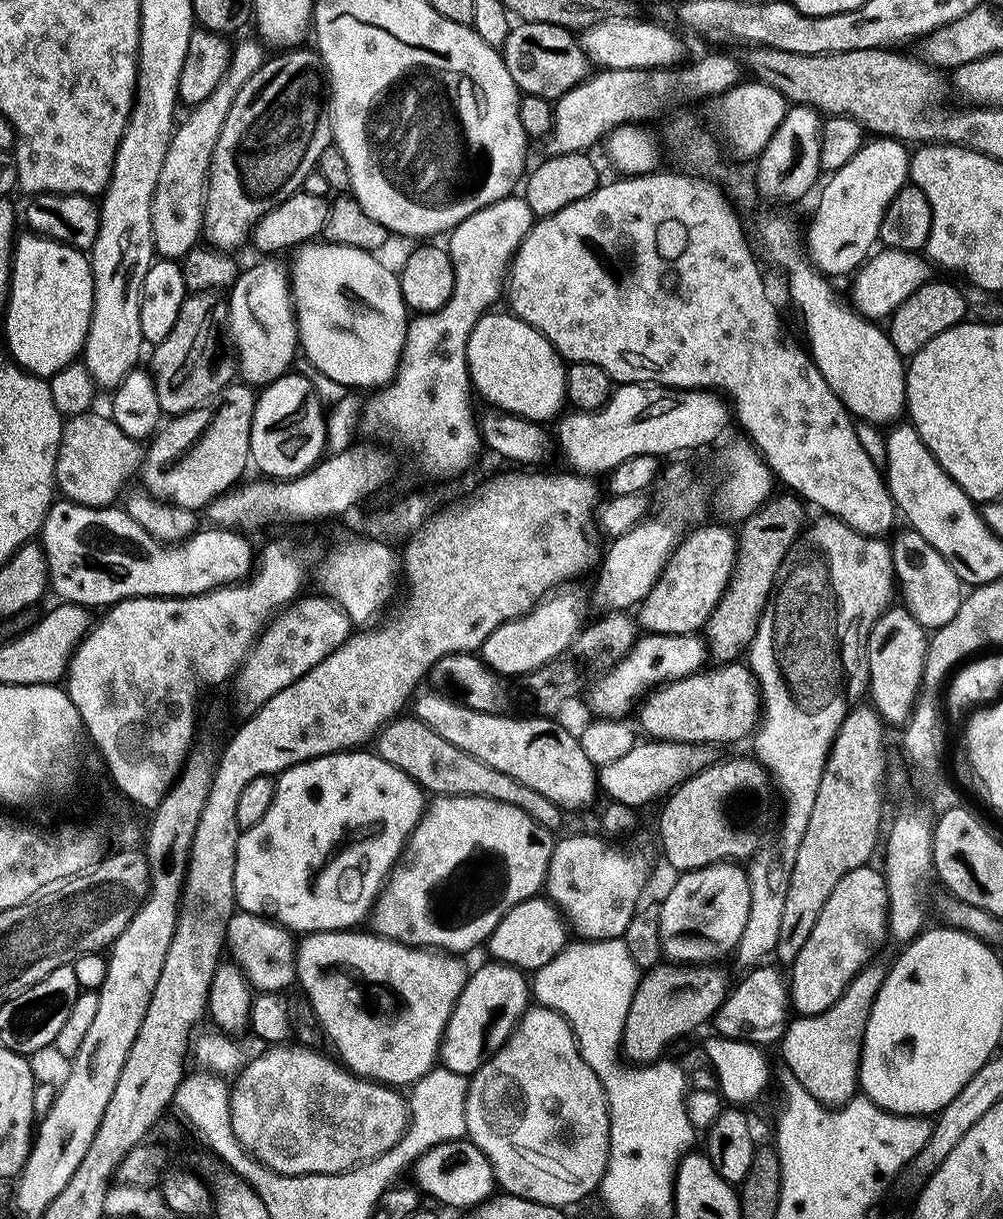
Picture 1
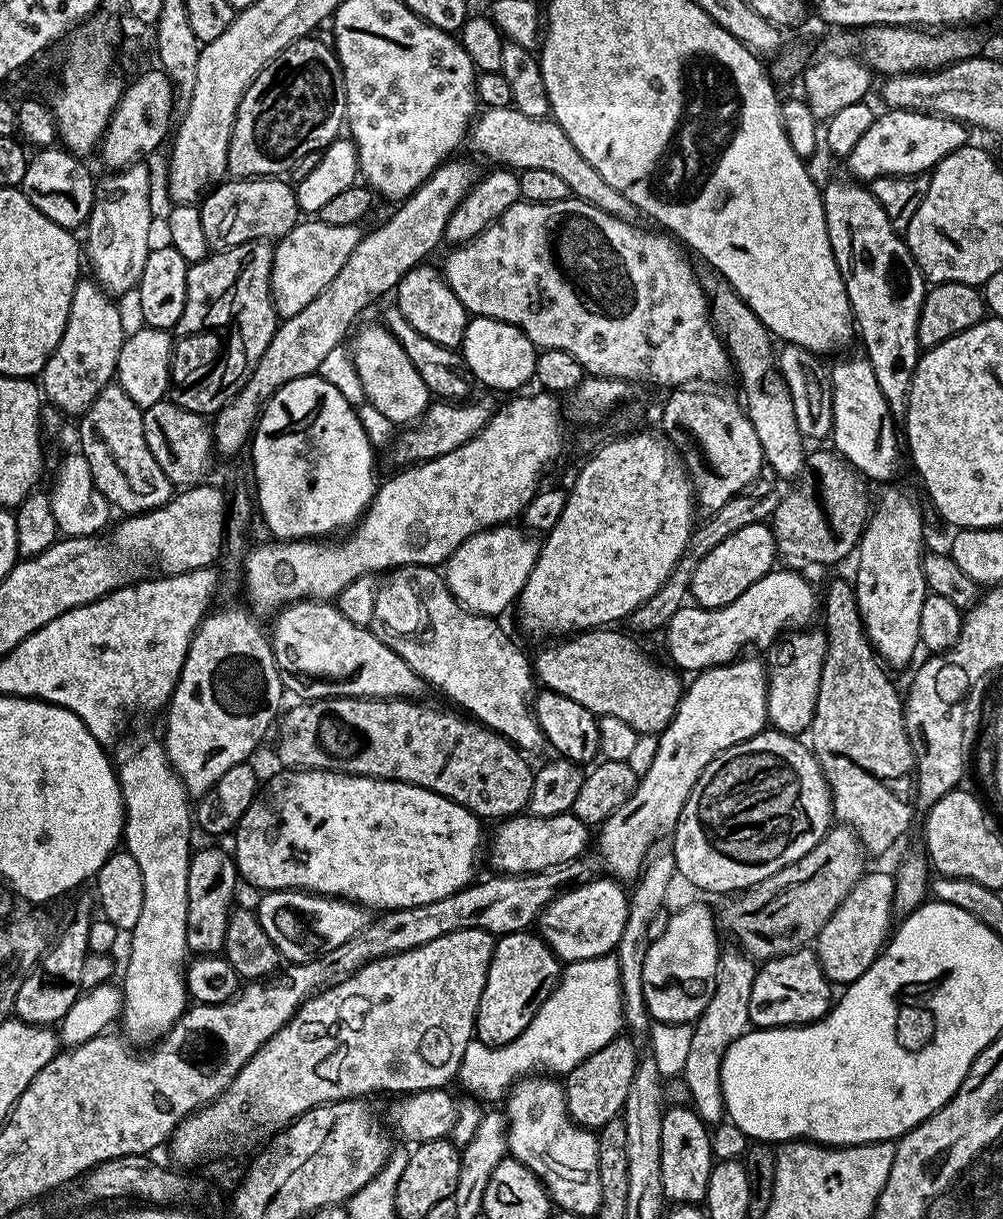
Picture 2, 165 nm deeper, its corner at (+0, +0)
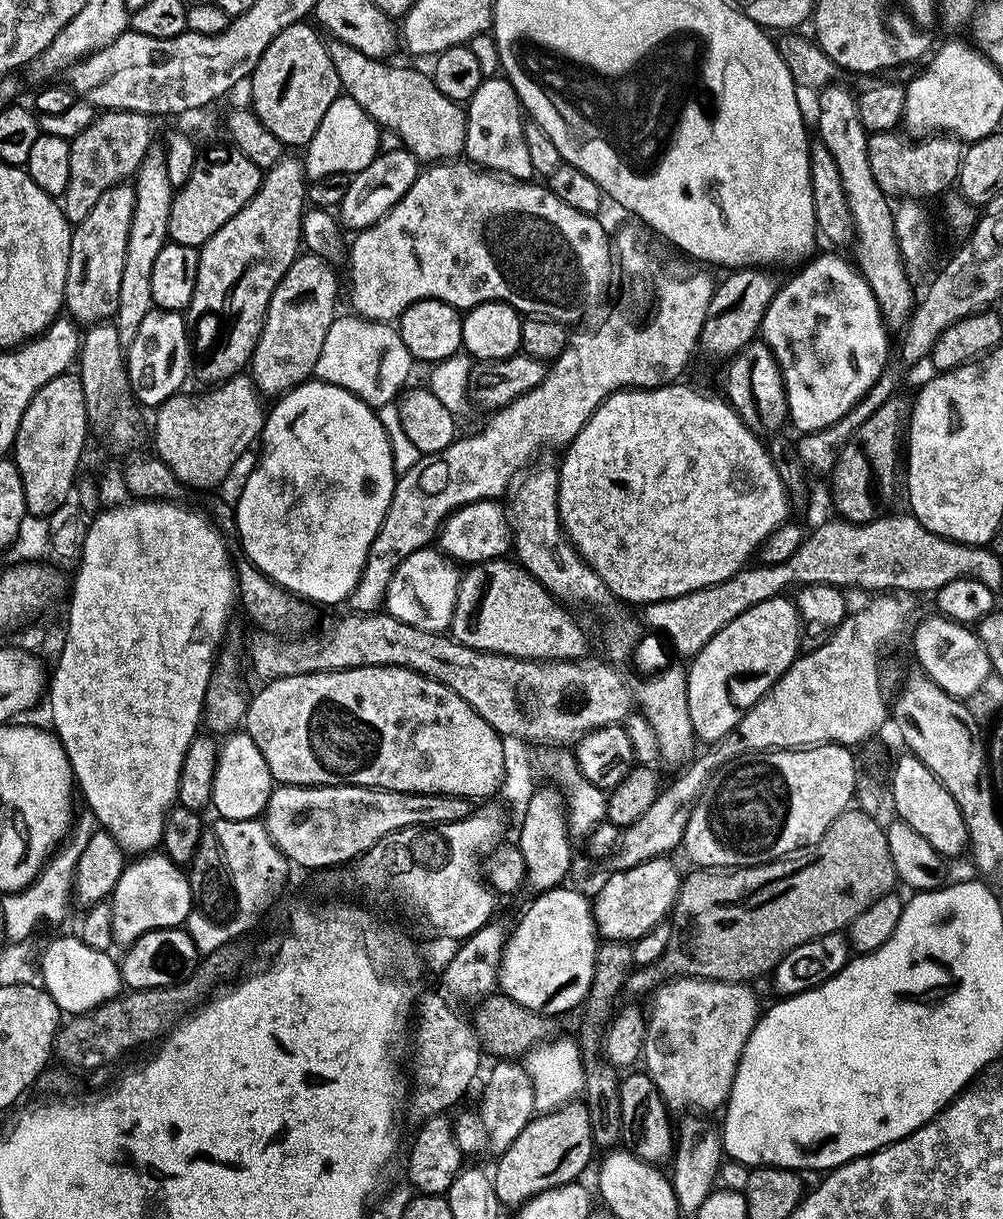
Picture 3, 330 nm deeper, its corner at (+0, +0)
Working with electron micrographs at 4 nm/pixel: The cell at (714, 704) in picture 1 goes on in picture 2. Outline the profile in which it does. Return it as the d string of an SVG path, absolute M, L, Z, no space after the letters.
M593 628L569 635L557 648L544 648L534 656L534 676L549 692L557 692L578 706L586 706L593 716L618 718L637 735L659 735L680 705L682 683L668 668L659 668L644 652L639 652L616 630Z

